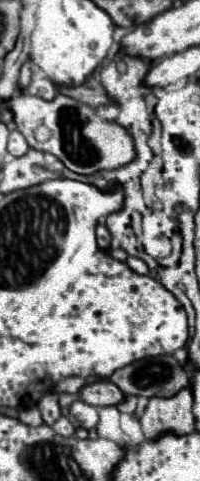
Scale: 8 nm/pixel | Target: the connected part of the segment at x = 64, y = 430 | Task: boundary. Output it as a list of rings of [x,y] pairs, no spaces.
[[[58,418],[58,422],[54,422],[54,426],[52,426],[52,430],[56,432],[56,434],[60,434],[60,436],[74,436],[74,426],[70,424],[70,420],[68,418]]]

